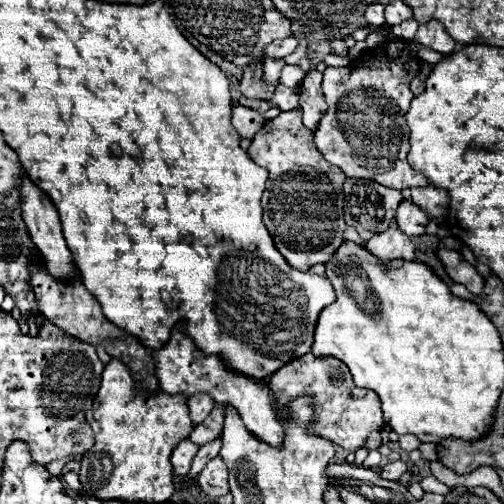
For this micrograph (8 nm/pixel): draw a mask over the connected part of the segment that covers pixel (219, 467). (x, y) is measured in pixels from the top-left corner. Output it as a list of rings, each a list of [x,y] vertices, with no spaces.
[[[221,457],[211,459],[205,469],[199,473],[197,483],[201,485],[201,489],[209,495],[209,497],[221,497],[229,491],[227,485],[227,467],[223,463]]]

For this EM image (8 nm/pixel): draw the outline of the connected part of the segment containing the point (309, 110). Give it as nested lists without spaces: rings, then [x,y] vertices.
[[[311,69],[301,87],[299,87],[301,99],[299,99],[299,107],[303,111],[303,125],[307,129],[315,129],[323,117],[323,113],[327,111],[327,101],[323,97],[321,91],[321,73],[317,69]]]

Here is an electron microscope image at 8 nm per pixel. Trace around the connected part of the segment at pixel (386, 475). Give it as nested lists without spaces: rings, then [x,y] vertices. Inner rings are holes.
[[[395,461],[395,463],[387,463],[387,465],[381,469],[379,475],[381,475],[383,479],[395,479],[395,481],[397,481],[405,471],[407,471],[407,465],[405,465],[403,461]]]

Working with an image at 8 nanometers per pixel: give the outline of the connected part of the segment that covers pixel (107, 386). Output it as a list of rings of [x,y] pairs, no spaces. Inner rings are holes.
[[[111,357],[87,421],[95,433],[95,445],[81,459],[79,481],[85,495],[145,503],[169,501],[175,491],[169,457],[175,445],[189,437],[193,429],[185,395],[169,395],[163,391],[149,395],[139,391],[131,369],[121,359]]]

